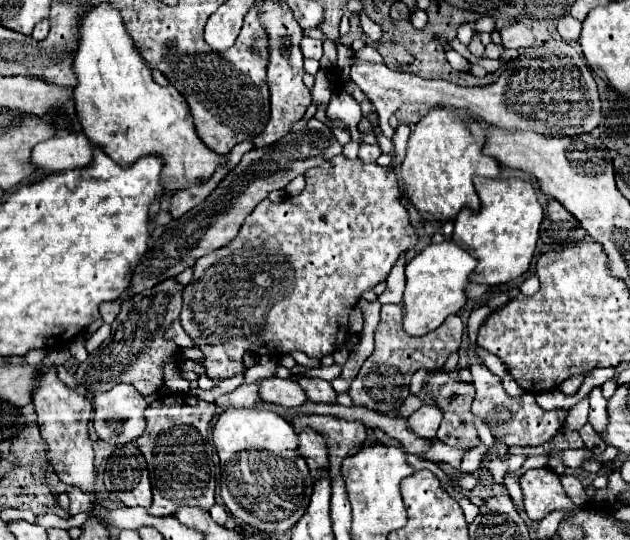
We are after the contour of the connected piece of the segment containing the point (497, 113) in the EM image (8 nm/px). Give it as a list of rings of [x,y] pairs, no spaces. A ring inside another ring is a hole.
[[[550,40],[518,56],[514,62],[508,62],[506,72],[502,72],[502,76],[486,88],[464,88],[446,80],[424,80],[414,74],[394,72],[386,64],[360,60],[354,60],[350,68],[350,78],[376,106],[382,134],[389,139],[393,139],[395,134],[395,129],[389,123],[390,117],[400,108],[402,102],[426,104],[430,108],[466,108],[478,118],[494,122],[496,126],[504,126],[508,130],[534,130],[550,136],[576,136],[590,132],[600,124],[602,118],[600,98],[592,72],[584,56],[574,50],[566,40]]]

